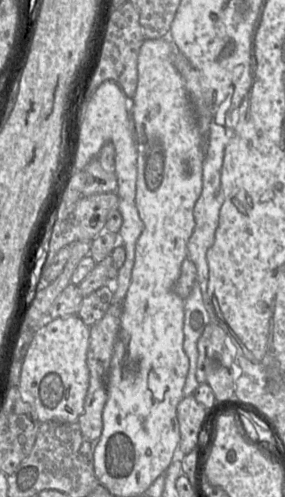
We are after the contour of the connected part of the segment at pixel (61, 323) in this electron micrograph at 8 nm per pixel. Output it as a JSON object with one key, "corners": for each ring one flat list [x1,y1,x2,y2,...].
{"corners":[[78,315,52,319,36,330,23,361,18,387,40,423,78,421,89,387,89,338,90,327]]}

